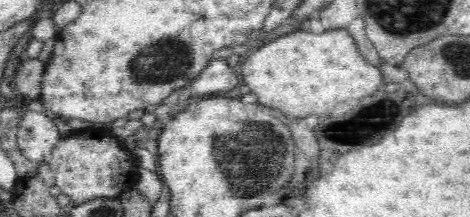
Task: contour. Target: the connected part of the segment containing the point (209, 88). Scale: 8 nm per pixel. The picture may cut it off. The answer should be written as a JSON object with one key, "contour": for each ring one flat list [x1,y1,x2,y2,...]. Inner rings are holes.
{"contour":[[212,59,206,68,191,82,192,96,214,95,231,91,238,84,238,76,227,59]]}

